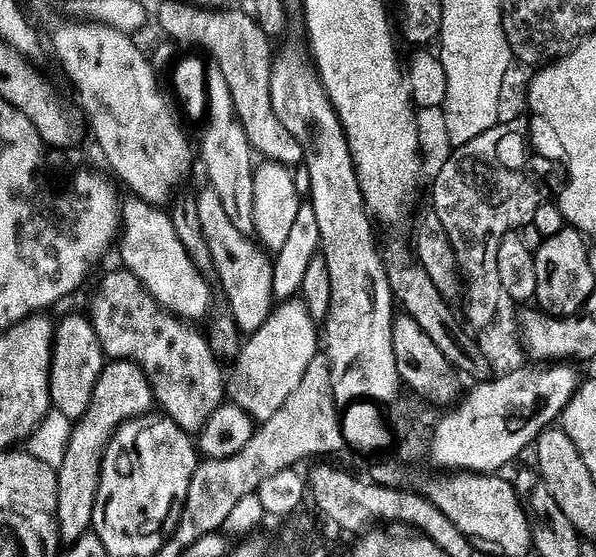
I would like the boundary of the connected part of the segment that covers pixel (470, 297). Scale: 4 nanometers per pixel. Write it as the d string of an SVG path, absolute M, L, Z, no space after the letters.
M529 121L510 122L507 126L506 123L500 124L492 132L484 132L484 136L476 136L476 140L468 140L468 144L453 151L438 178L433 179L432 182L437 225L446 233L446 238L454 249L460 278L465 283L466 318L478 332L492 324L498 317L497 304L504 297L500 284L500 268L496 268L496 256L500 252L500 244L509 234L521 231L523 227L533 223L536 208L540 208L544 201L537 180L530 175L531 147L522 141L518 134L531 137Z

